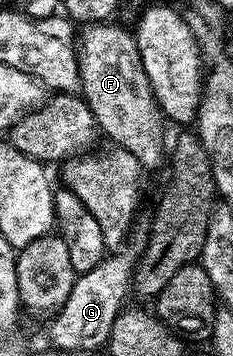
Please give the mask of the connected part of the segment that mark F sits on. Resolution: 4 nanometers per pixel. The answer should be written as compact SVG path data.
M108 20L94 22L79 31L75 49L80 69L80 90L103 137L105 134L109 143L130 152L134 160L142 163L145 171L152 172L166 162L166 119L156 103L146 68L142 68L135 33L112 24Z

